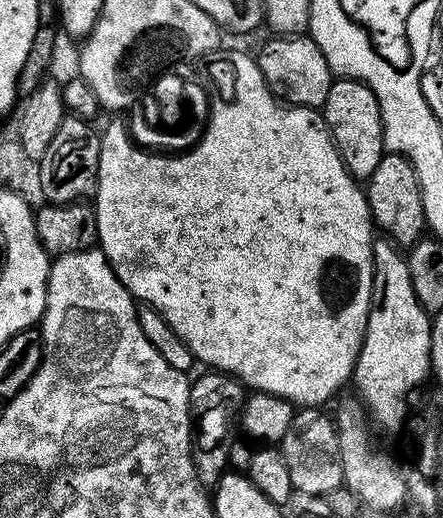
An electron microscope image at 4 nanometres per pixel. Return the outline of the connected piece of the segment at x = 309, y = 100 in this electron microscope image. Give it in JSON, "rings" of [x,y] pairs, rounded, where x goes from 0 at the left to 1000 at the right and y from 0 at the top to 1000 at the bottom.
{"rings":[[[616,71],[609,77],[591,87],[589,106],[578,108],[607,174],[628,191],[666,207],[731,208],[756,147],[716,81],[704,71]]]}

